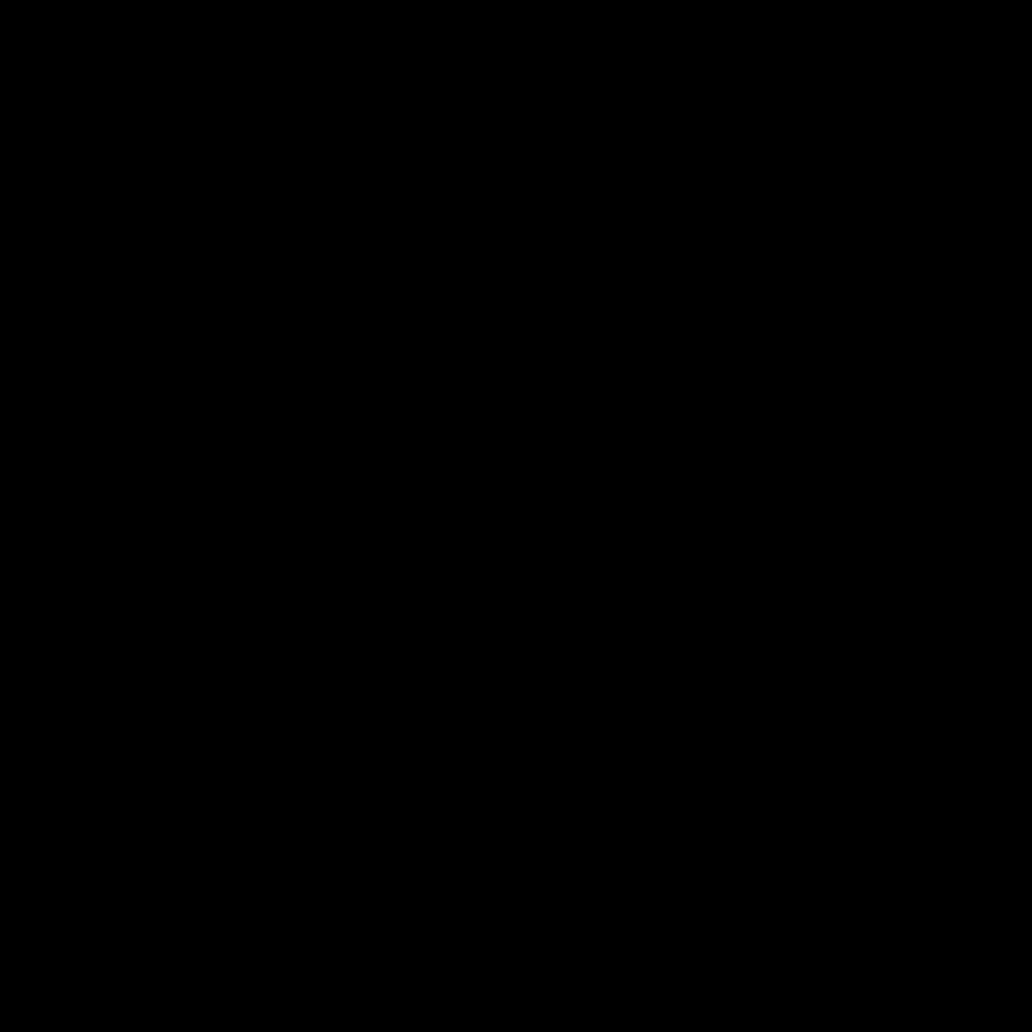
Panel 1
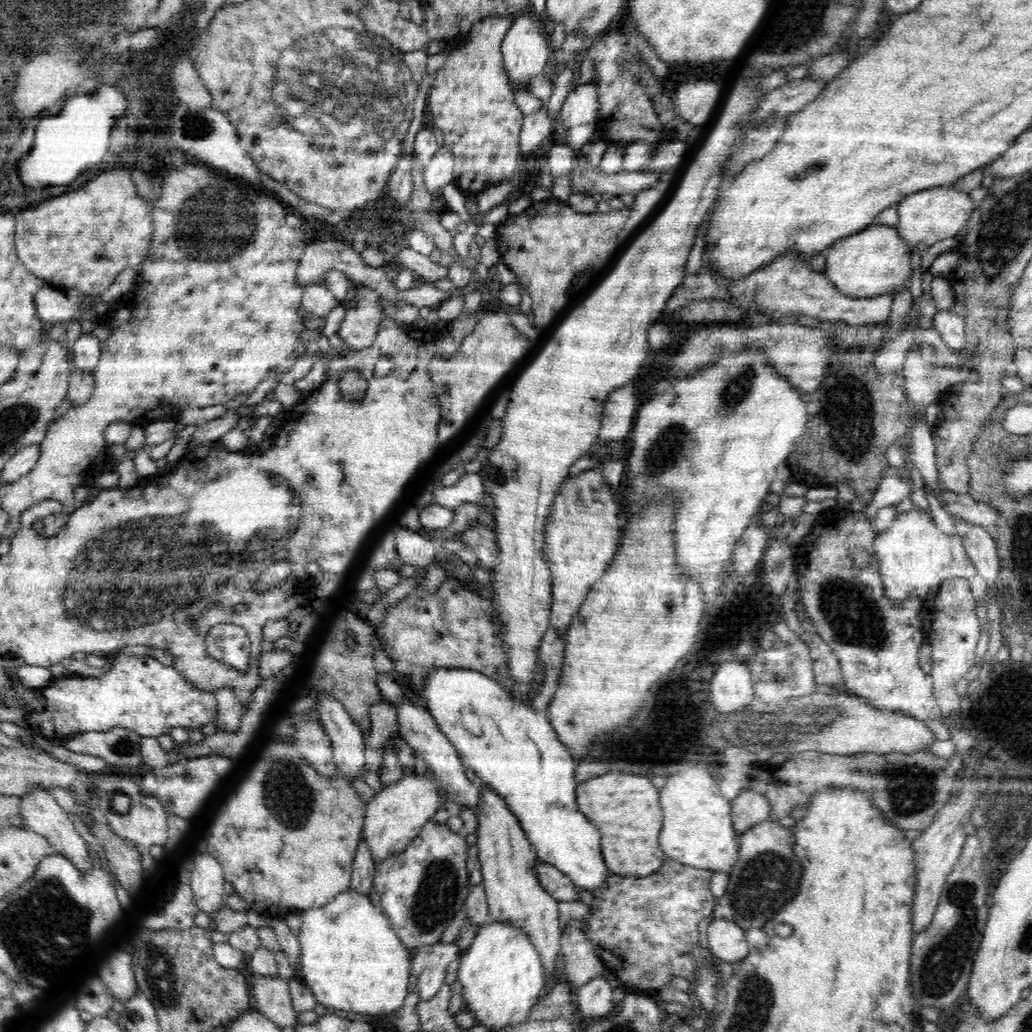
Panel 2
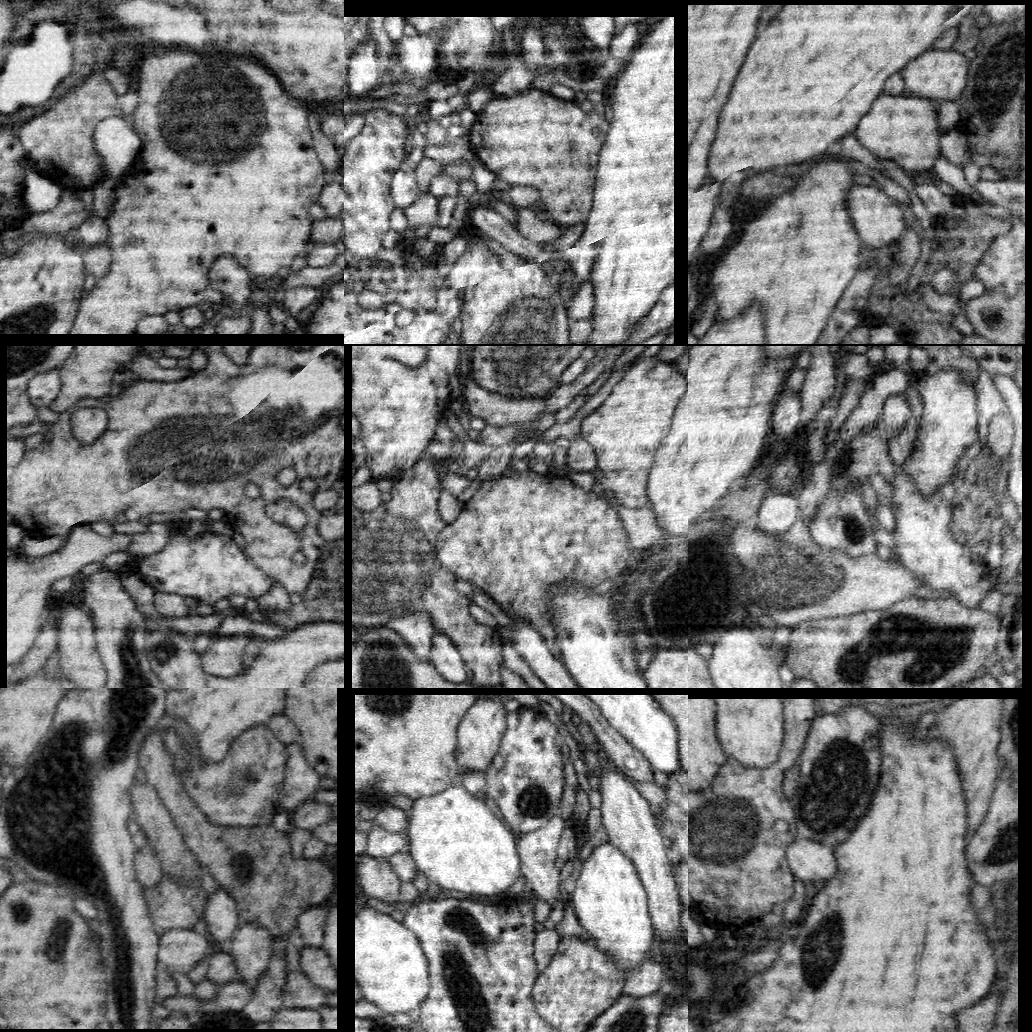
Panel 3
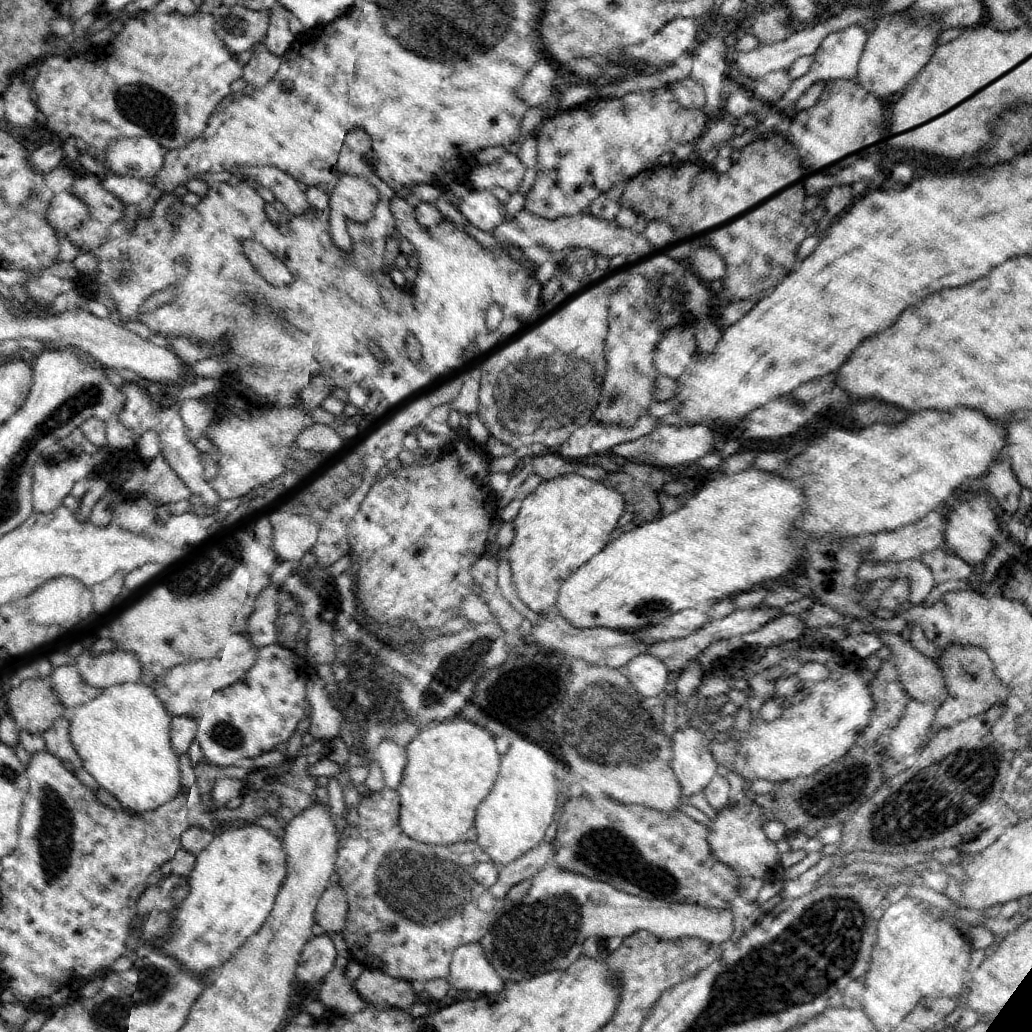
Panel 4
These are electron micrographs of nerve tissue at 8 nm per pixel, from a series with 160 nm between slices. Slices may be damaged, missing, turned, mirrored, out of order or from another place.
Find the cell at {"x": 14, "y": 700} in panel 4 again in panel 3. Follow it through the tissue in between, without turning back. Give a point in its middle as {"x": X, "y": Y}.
{"x": 377, "y": 879}

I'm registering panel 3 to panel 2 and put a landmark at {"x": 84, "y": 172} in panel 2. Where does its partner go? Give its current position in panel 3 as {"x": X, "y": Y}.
{"x": 77, "y": 77}

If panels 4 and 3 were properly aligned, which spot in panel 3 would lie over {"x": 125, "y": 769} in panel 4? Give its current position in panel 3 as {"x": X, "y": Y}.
{"x": 469, "y": 864}

